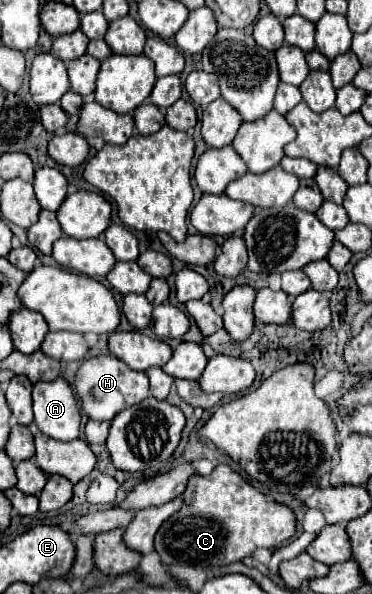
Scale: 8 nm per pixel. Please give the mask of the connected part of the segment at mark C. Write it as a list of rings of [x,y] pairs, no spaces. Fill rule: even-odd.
[[[227,464],[215,466],[209,476],[191,476],[181,498],[181,510],[169,516],[155,536],[155,552],[163,564],[225,566],[251,556],[257,548],[279,548],[295,534],[293,512],[283,504],[269,502]]]

